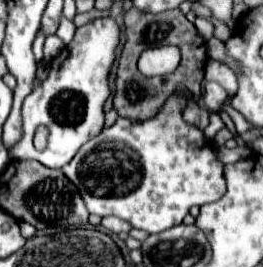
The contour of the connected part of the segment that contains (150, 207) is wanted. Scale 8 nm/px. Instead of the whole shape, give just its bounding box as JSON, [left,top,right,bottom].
[63,85,225,233]

